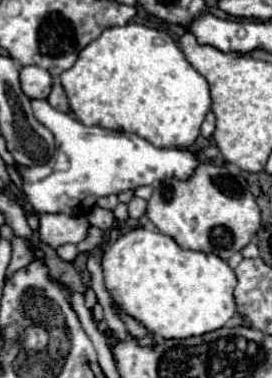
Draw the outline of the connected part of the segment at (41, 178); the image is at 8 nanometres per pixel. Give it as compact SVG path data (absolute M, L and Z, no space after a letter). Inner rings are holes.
M34 99L32 111L34 117L38 117L38 121L42 121L42 125L54 133L58 147L46 165L30 169L18 167L22 175L22 189L38 213L84 215L104 195L152 185L154 181L162 181L166 177L186 179L200 163L194 153L186 149L156 149L134 133L88 127L68 113L54 109L48 101ZM62 161L66 161L66 165L58 167Z

